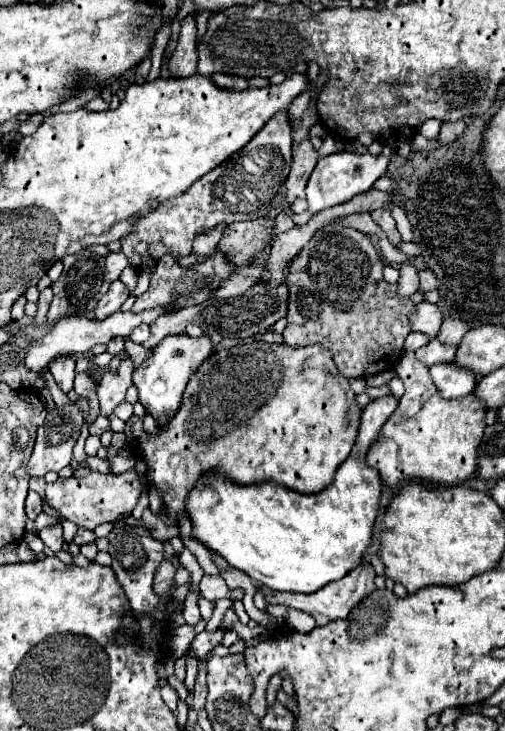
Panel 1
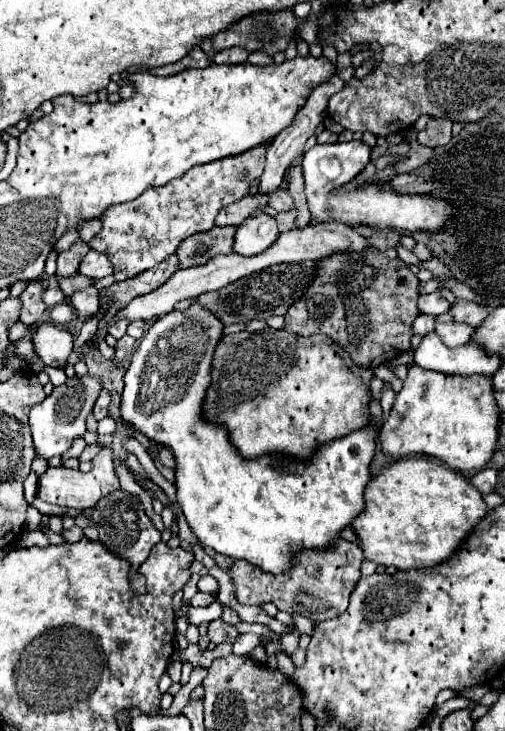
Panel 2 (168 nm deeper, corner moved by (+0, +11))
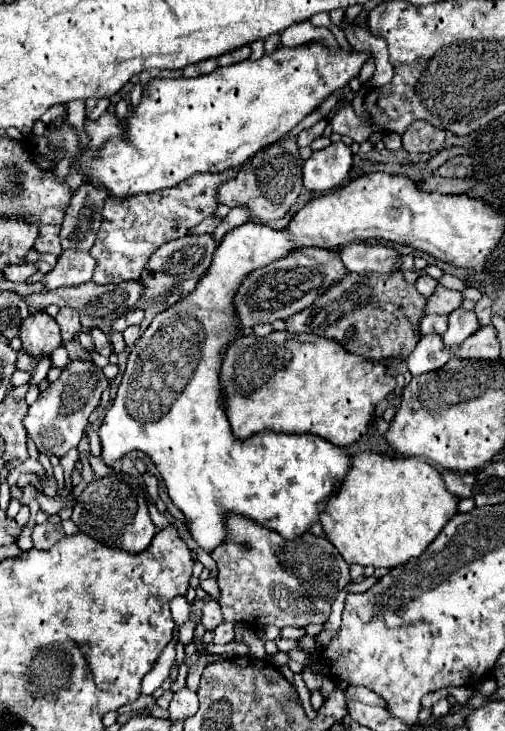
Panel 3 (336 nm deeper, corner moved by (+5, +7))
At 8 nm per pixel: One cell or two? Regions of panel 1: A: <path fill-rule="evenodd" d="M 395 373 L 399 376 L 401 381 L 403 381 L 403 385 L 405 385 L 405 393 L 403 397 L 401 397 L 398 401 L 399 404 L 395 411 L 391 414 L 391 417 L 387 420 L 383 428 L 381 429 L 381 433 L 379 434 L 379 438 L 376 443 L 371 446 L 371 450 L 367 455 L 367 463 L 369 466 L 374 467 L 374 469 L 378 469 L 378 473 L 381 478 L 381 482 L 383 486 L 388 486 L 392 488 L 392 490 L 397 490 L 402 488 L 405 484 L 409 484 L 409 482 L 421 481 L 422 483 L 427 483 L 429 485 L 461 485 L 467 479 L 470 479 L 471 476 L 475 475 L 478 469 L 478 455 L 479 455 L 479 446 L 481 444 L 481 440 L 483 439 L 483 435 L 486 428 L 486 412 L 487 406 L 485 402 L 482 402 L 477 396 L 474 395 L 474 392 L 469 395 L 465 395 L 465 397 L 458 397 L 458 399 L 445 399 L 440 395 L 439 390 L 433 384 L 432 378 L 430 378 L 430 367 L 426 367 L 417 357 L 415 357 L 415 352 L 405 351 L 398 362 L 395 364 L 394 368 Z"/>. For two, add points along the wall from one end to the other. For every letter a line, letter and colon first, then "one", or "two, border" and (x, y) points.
A: one

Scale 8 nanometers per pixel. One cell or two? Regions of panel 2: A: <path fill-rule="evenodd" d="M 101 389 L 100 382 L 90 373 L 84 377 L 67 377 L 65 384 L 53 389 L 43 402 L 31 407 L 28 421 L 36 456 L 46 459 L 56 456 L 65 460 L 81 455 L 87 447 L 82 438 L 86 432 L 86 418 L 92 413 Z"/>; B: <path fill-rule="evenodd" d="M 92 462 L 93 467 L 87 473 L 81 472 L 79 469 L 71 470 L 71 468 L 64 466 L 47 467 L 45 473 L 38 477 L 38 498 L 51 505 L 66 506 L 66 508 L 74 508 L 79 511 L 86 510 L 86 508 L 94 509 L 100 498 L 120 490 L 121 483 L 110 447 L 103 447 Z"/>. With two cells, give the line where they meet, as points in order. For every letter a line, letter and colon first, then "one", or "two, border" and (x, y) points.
A: two, border (81, 437), (79, 435), (61, 457)
B: one

